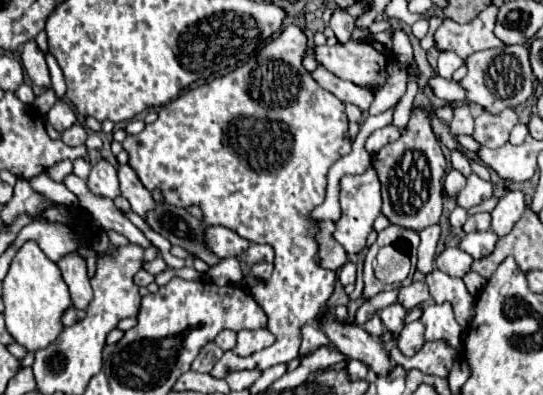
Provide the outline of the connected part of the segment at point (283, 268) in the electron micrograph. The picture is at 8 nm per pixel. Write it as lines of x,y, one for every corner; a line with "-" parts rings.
296,24
286,26
280,36
270,40
248,64
184,92
158,112
154,124
148,124
136,136
126,136
122,142
122,148
128,152
128,166
134,168
146,190
158,190
162,194
164,204
182,208
200,206
204,226
226,226
250,242
264,242
274,248
276,258
270,280
250,288
250,292
266,310
268,326
276,336
276,342
248,358
224,352
210,372
216,378
224,378
226,370
266,370
294,360
302,340
302,326
316,318
334,292
336,272
326,270
316,262
318,222
310,218
310,212
324,202
328,168
346,156
352,144
348,138
344,102
320,88
312,74
302,66
306,44
308,38
302,28

